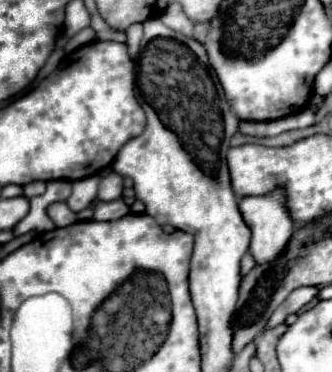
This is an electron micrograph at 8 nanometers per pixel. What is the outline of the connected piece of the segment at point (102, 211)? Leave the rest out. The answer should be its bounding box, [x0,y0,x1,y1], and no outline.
[92,200,130,220]

